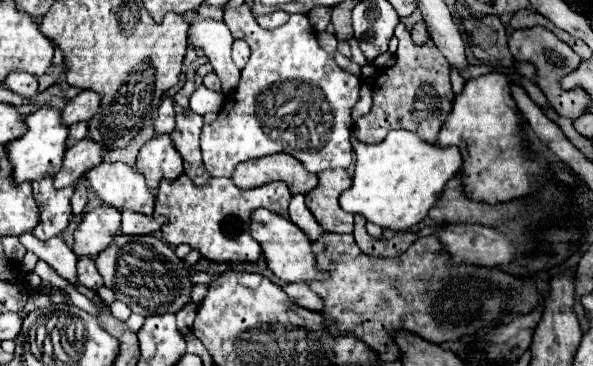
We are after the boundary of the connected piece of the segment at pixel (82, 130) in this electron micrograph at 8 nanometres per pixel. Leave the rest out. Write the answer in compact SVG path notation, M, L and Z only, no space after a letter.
M77 122L69 126L69 136L67 136L67 146L77 144L79 140L83 140L87 136L87 122Z

